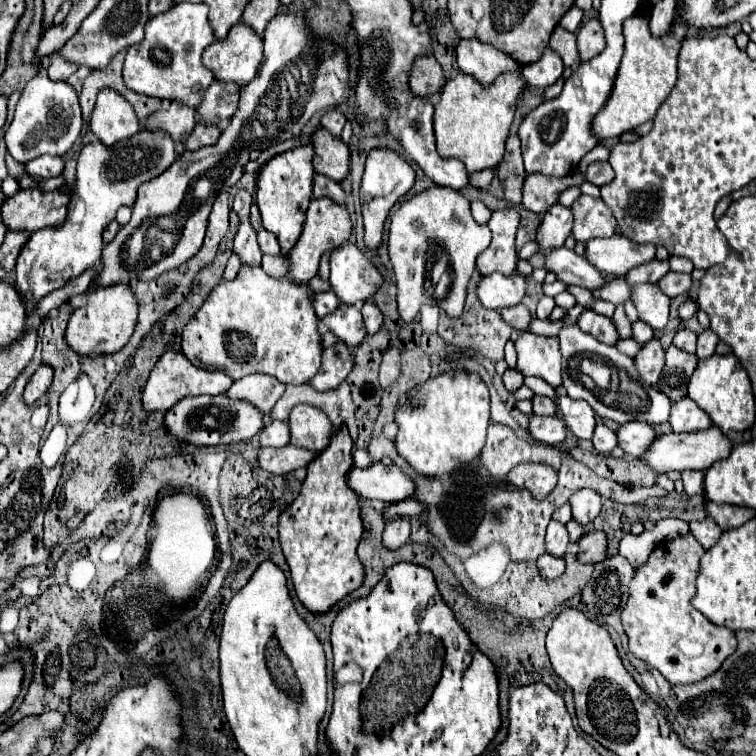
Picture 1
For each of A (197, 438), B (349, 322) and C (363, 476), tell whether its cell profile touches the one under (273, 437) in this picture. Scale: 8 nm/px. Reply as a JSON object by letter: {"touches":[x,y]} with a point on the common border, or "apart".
{"A":{"touches":[263,427]},"B":"apart","C":"apart"}

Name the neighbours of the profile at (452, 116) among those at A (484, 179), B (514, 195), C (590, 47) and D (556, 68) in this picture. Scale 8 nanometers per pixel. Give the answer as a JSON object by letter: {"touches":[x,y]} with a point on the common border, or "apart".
{"A":{"touches":[482,169]},"B":{"touches":[503,153]},"C":"apart","D":{"touches":[525,81]}}

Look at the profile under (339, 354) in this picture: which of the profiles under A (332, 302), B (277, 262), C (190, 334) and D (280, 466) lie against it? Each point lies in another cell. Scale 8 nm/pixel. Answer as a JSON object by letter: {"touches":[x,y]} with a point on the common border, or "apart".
{"A":"apart","B":"apart","C":{"touches":[319,365]},"D":"apart"}

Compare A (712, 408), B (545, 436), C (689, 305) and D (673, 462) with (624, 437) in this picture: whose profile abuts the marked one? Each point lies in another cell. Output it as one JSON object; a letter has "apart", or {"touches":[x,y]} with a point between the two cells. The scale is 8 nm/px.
{"A":"apart","B":"apart","C":"apart","D":{"touches":[648,446]}}

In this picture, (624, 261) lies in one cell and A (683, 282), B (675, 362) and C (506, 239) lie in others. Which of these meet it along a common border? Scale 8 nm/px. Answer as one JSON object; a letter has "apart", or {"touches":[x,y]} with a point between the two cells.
{"A":"apart","B":"apart","C":"apart"}

